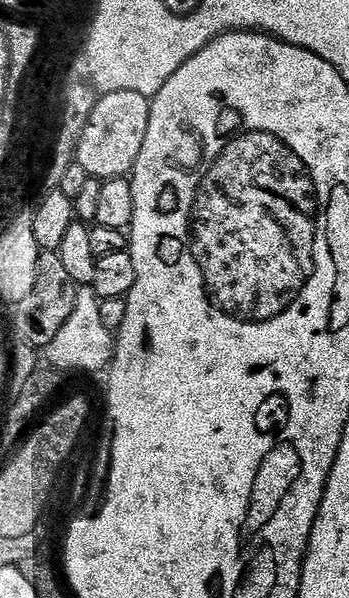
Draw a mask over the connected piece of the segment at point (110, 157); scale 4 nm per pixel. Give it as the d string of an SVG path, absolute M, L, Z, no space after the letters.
M115 90L98 99L79 140L76 157L89 178L104 182L132 173L135 158L139 158L139 150L143 150L143 138L147 138L150 103L150 97L135 94L135 90Z

